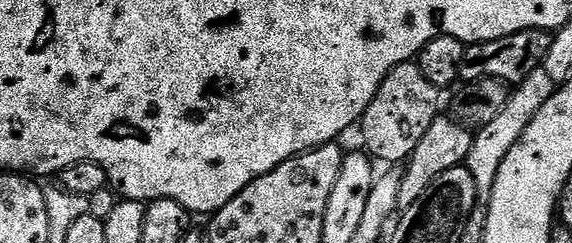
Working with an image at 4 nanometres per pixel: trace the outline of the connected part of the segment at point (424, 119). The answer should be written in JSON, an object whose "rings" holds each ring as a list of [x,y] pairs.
{"rings":[[[416,61],[399,64],[389,73],[387,80],[383,80],[379,92],[375,92],[375,100],[371,100],[367,112],[361,117],[359,131],[365,137],[364,149],[378,163],[404,163],[415,152],[419,140],[423,140],[427,128],[431,128],[431,124],[439,116],[440,110],[437,109],[440,106],[442,109],[442,91],[435,84],[431,84],[427,76],[423,76]]]}

